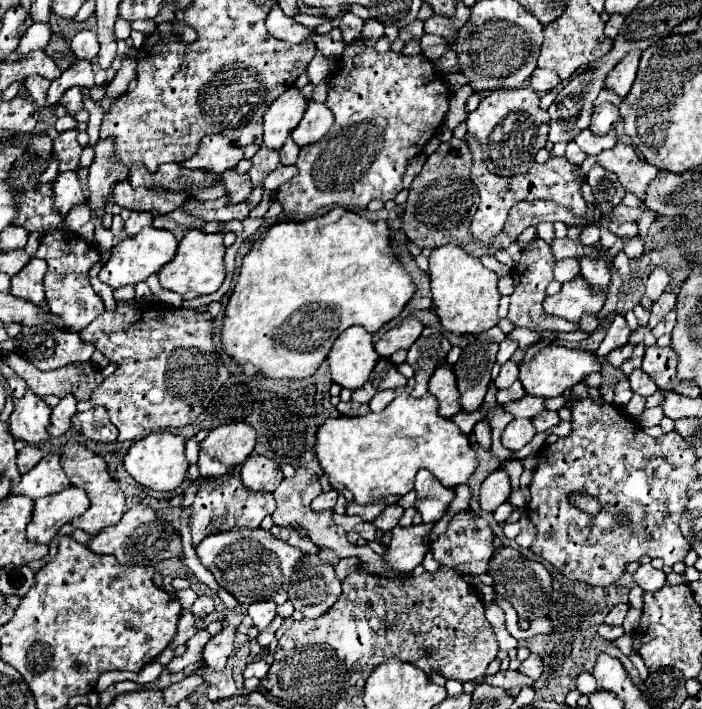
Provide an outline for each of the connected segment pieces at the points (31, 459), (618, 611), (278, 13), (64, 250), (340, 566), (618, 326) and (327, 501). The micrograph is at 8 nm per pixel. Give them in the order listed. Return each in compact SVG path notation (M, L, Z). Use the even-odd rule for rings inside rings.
M22 446L18 452L18 470L20 474L32 470L42 460L42 450L36 446Z
M618 604L618 606L614 606L614 608L608 612L608 616L606 616L606 624L622 626L626 612L628 612L628 604Z
M274 4L270 12L266 16L266 28L272 36L286 40L290 44L298 44L298 42L302 42L314 34L314 30L300 26L294 18L286 16L278 4ZM270 12L272 12L272 16L270 16Z
M58 230L42 240L36 256L48 262L48 270L44 274L46 304L56 316L60 316L64 322L68 322L68 326L72 326L72 330L80 332L90 322L94 322L100 314L104 314L104 302L92 290L90 280L88 280L90 268L100 260L100 254L94 248L94 244L84 242L82 238L78 238L70 232Z
M352 556L352 558L342 558L338 564L336 564L336 574L338 574L338 578L342 580L344 576L348 576L350 572L356 572L358 570L358 558L356 556Z
M618 314L618 316L614 318L614 322L610 324L610 328L608 328L608 332L606 332L606 338L604 338L604 342L600 344L600 348L598 348L596 356L598 356L598 358L604 358L604 356L606 356L606 354L610 354L612 350L626 346L626 344L628 344L630 334L632 334L632 330L628 328L628 324L626 324L624 316L620 316L620 314Z
M330 490L330 492L320 494L320 496L312 502L312 510L332 510L334 504L336 504L336 496L338 496L336 490Z

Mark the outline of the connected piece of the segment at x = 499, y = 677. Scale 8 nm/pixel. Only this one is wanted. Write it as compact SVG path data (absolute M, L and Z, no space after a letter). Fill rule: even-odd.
M498 670L496 674L486 674L486 678L482 682L493 686L500 686L504 690L512 690L516 686L524 688L524 686L532 686L534 684L528 676L520 674L518 670Z

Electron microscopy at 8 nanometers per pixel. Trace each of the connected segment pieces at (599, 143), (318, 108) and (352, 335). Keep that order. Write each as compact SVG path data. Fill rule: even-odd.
M584 130L576 136L574 140L586 154L592 154L592 156L598 156L602 150L608 150L608 148L614 148L616 146L616 132L610 132L610 134L604 134L604 136L596 136L592 134L590 130Z
M310 102L302 122L290 136L300 148L304 148L304 146L318 142L328 132L332 122L334 122L334 116L326 104Z
M352 326L340 334L328 356L332 382L356 390L370 378L378 354L374 350L372 334L360 326Z

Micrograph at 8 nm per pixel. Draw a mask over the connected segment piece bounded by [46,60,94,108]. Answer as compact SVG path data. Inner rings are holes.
M76 60L66 72L62 72L62 76L58 80L54 80L50 84L46 108L54 108L58 104L58 100L62 98L62 94L72 86L80 86L80 88L94 86L94 72L92 72L92 64L88 60Z

